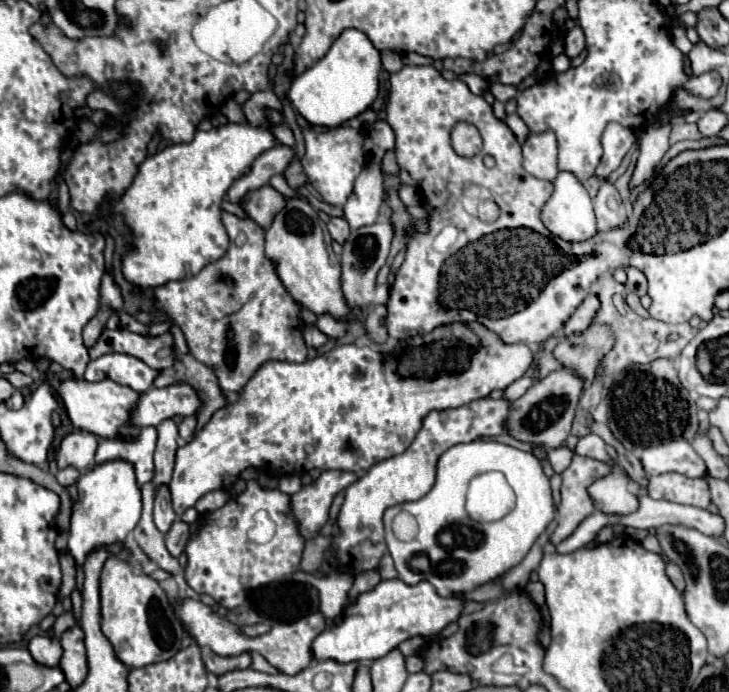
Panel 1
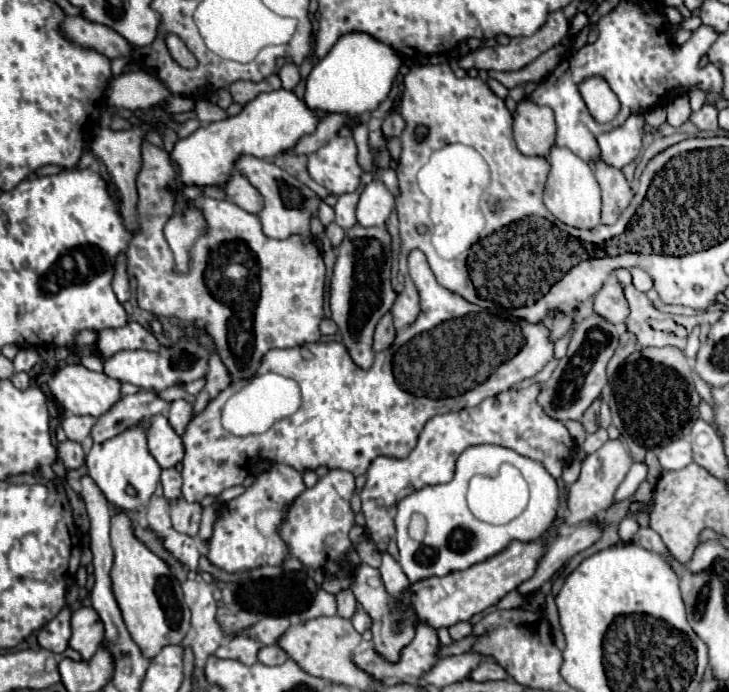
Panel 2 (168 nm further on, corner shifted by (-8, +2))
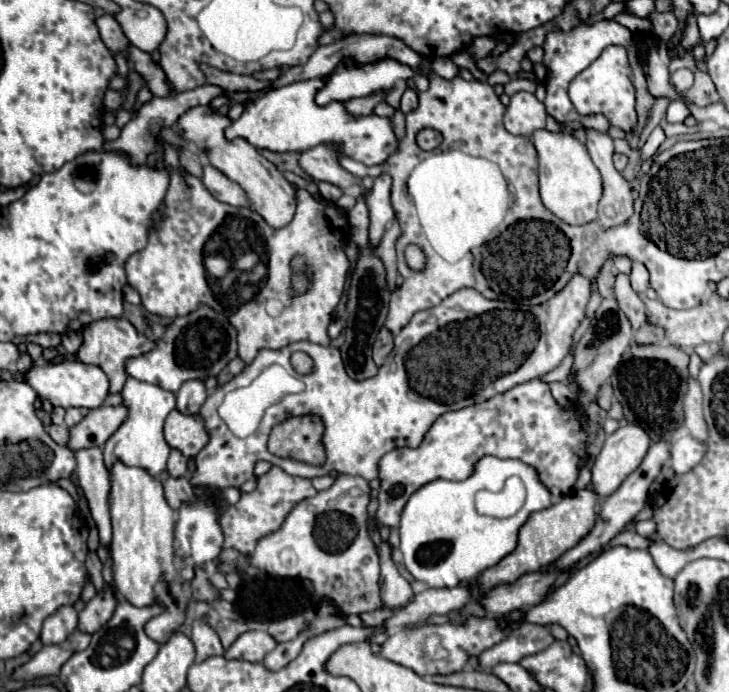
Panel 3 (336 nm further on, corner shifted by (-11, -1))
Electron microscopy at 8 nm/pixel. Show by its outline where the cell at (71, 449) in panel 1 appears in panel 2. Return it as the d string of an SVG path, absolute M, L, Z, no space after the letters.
M69 416L63 420L63 430L69 440L73 442L87 442L89 432L93 430L93 424L97 420L93 416Z

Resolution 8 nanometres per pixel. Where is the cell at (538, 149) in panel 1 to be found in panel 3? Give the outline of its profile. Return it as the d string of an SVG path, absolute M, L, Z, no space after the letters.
M518 91L506 107L504 127L512 135L532 135L536 129L546 127L546 109L532 93Z

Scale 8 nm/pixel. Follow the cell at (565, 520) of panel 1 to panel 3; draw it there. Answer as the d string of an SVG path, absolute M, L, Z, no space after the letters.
M624 423L618 431L608 435L606 441L604 441L604 447L598 453L598 457L594 461L594 467L592 467L592 487L594 487L594 491L602 497L608 497L610 493L614 493L620 487L620 483L642 463L644 455L650 449L650 443L652 443L652 439L650 439L648 431L644 427L640 427L638 423Z

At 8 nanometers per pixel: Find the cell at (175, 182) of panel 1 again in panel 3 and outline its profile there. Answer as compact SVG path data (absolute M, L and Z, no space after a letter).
M318 77L318 79L298 81L278 89L268 89L256 101L246 103L240 119L232 121L232 125L226 129L226 137L228 139L244 137L256 149L268 149L276 153L306 151L310 147L324 143L334 151L338 151L340 155L360 161L368 167L382 165L392 153L396 153L396 147L398 147L398 139L394 135L390 119L378 117L374 113L354 117L346 111L344 103L340 101L332 101L324 107L316 105L314 97L324 87L324 83L326 79Z

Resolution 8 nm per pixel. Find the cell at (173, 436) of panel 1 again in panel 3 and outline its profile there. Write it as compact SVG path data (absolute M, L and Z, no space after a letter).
M192 379L188 383L184 383L178 391L178 401L176 401L176 407L182 411L182 413L198 413L202 403L206 399L206 387L204 387L204 381L200 379Z

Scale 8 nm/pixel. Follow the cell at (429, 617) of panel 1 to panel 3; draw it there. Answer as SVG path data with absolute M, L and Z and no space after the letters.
M588 487L588 489L576 491L576 495L572 493L572 495L562 497L558 503L554 503L548 509L542 509L542 511L532 513L528 517L528 521L520 529L518 547L514 549L514 553L510 553L508 557L504 557L498 565L486 569L476 579L476 583L480 587L480 595L484 591L492 589L498 583L512 583L518 577L522 577L524 573L540 571L542 567L548 567L558 557L562 557L568 549L572 549L594 527L594 523L598 519L598 505L600 503L602 503L602 497L592 487Z

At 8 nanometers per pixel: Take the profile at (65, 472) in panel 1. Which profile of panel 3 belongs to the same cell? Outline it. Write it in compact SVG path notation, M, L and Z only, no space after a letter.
M50 423L50 425L46 425L46 431L48 431L48 435L50 435L56 443L66 445L66 441L68 441L68 427L66 427L66 425L54 425L54 423Z

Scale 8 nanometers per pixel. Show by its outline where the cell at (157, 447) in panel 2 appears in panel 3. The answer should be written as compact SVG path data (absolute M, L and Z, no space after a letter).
M174 409L166 417L164 437L166 437L170 447L180 449L186 457L198 455L198 451L210 439L210 435L204 427L204 419L198 413L196 415L186 415L186 413L180 413L178 409Z

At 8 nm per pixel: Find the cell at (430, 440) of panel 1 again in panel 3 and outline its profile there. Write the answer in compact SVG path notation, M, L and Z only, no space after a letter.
M538 379L520 383L506 393L494 395L472 407L440 415L418 449L394 449L380 461L380 507L376 519L380 525L398 527L400 513L414 491L434 479L464 481L472 475L474 465L484 455L500 459L518 459L536 469L538 479L552 493L564 497L572 493L578 479L580 463L586 455L586 429L582 423L584 409L576 403L558 405L548 383Z

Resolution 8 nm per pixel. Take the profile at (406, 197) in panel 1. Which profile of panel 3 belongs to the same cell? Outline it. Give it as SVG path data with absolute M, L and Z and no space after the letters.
M346 156L339 157L339 163L348 172L354 174L359 178L364 178L366 176L379 176L382 173L382 167L379 165L368 167L363 163L356 162L354 159L350 159Z

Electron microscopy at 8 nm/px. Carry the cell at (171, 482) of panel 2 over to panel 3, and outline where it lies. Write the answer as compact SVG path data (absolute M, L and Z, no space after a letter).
M172 449L170 457L168 457L168 471L172 477L182 477L188 471L188 459L184 455L180 455L180 451Z

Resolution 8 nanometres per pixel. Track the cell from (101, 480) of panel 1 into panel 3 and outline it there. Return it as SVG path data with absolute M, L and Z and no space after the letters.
M128 377L122 389L122 405L126 407L128 417L104 445L106 467L110 469L116 461L122 461L126 465L144 467L150 475L158 475L166 467L166 459L170 453L168 443L164 443L162 427L164 427L166 415L176 407L176 395L152 383L144 383Z

